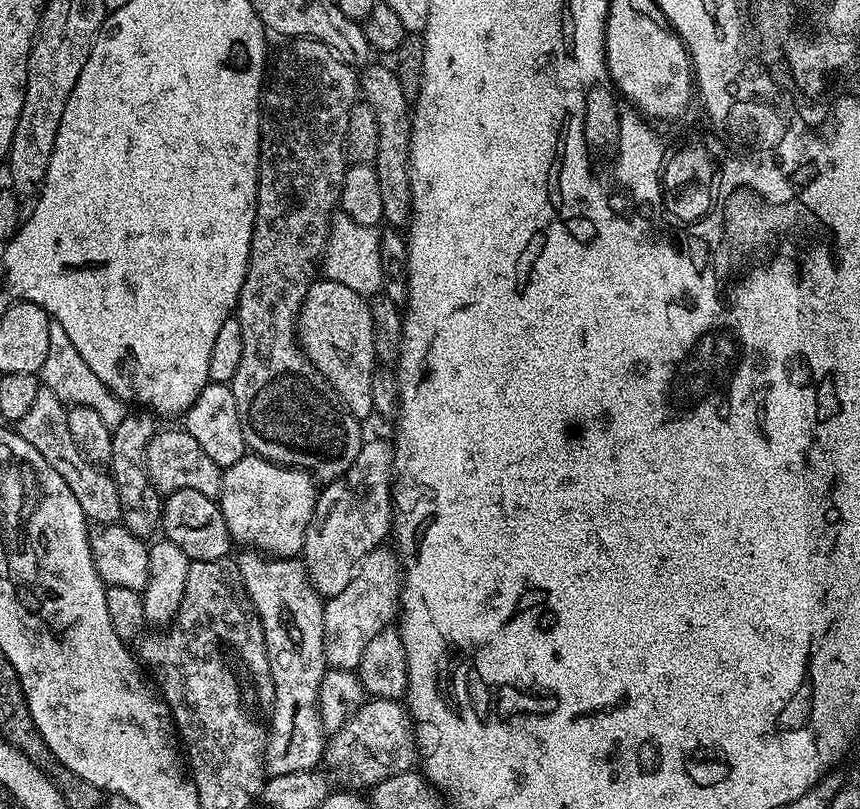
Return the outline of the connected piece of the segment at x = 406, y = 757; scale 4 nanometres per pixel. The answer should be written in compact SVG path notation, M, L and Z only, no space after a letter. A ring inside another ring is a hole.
M369 699L349 716L341 728L327 737L323 767L333 777L336 775L340 780L348 780L347 787L352 790L368 790L386 778L413 771L416 736L412 733L411 722L409 709L400 700Z

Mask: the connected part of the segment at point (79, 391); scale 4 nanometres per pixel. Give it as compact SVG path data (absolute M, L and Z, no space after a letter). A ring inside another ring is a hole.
M49 319L48 329L50 330L50 346L46 346L46 362L39 370L39 383L65 405L89 408L94 410L94 414L98 414L98 418L102 418L102 422L108 428L114 429L119 426L125 418L125 413L120 412L121 401L117 400L114 393L104 385L102 378L98 378L98 374L94 374L94 370L86 366L82 354L74 350L74 342L70 342L66 330L62 330L57 320Z

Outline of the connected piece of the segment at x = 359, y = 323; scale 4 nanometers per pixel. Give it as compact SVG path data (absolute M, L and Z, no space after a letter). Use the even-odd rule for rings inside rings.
M313 279L304 305L300 307L296 331L304 355L324 375L332 391L340 397L357 420L367 421L373 415L371 380L378 364L376 331L372 329L369 301L333 280Z

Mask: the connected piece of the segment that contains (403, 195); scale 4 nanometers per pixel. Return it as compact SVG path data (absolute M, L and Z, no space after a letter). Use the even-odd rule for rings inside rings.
M369 63L364 73L360 76L360 88L364 91L363 99L376 112L377 118L377 152L374 159L374 188L378 193L380 202L380 211L383 219L393 229L403 229L408 221L412 218L412 187L410 186L410 178L408 177L408 163L410 162L410 100L406 95L406 89L400 83L400 77L396 75L391 67L388 68L384 64Z

